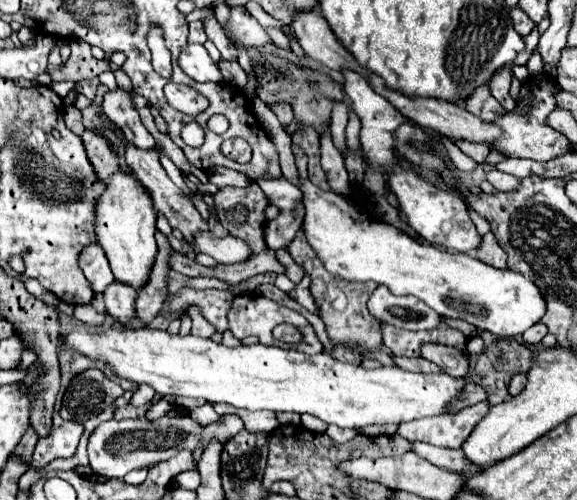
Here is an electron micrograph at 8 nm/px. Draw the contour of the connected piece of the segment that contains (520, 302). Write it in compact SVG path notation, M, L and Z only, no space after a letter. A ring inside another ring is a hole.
M260 99L252 101L252 109L260 127L276 145L282 173L290 181L298 183L304 193L306 215L302 221L302 231L308 239L308 245L332 275L346 281L374 281L378 285L386 285L394 295L414 295L442 317L464 319L494 335L522 335L528 327L542 319L546 313L546 301L536 285L520 277L520 273L510 269L494 269L466 253L452 253L444 247L420 245L400 229L370 219L358 203L348 201L332 191L322 191L310 181L302 183L298 179L290 149L290 135L284 131L278 117Z

